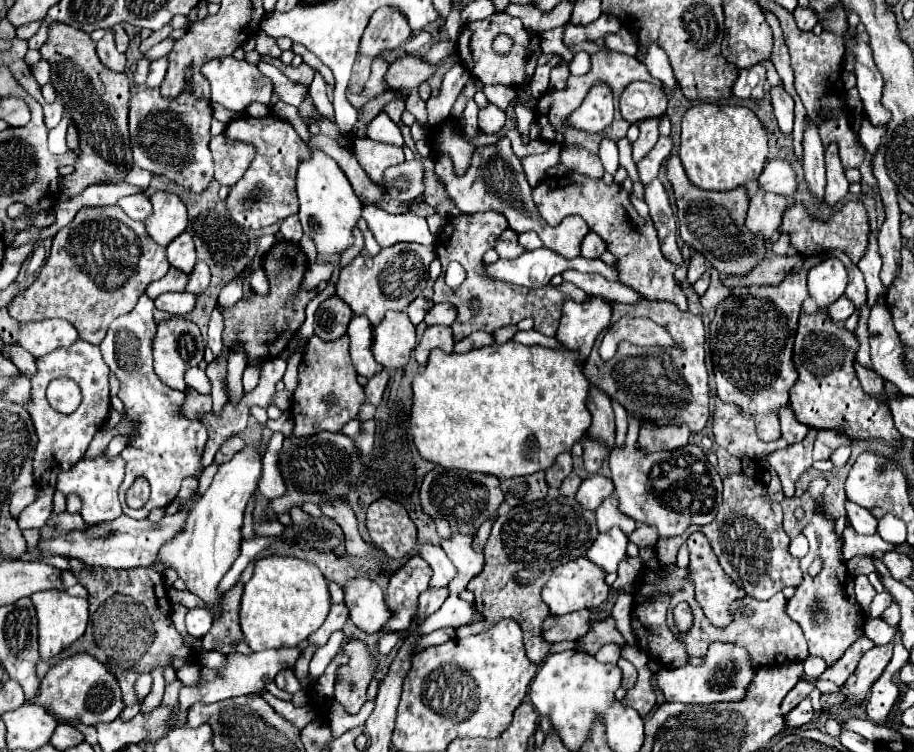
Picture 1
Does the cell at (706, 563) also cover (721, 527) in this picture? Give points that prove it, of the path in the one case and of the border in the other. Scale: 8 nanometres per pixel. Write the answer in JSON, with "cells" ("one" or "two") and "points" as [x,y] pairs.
{"cells":"two","points":[[686,543],[694,532],[702,532],[702,536],[706,537],[710,548],[713,549],[714,556],[717,556],[718,564],[731,577]]}

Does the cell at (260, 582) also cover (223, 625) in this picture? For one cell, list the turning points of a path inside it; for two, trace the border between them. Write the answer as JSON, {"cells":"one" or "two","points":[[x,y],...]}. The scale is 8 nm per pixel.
{"cells":"two","points":[[244,585],[240,610],[238,610],[238,620],[240,621],[241,631],[243,632],[246,644],[249,645],[252,652]]}

